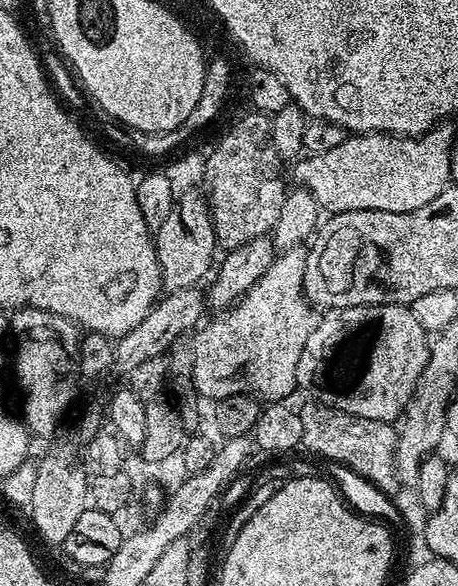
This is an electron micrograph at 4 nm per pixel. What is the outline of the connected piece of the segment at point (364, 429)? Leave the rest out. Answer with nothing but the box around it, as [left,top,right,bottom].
[298,401,400,497]

